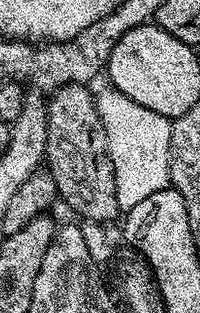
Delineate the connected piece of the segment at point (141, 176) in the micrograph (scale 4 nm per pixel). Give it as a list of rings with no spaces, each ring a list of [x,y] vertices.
[[[105,87],[101,93],[97,92],[95,99],[96,110],[106,131],[106,143],[114,167],[114,179],[122,186],[127,204],[137,205],[142,203],[142,199],[154,195],[154,191],[169,188],[172,121],[158,115],[156,111],[150,111],[150,107],[142,107],[142,103],[134,103],[134,99],[122,95],[122,91],[111,87]]]

